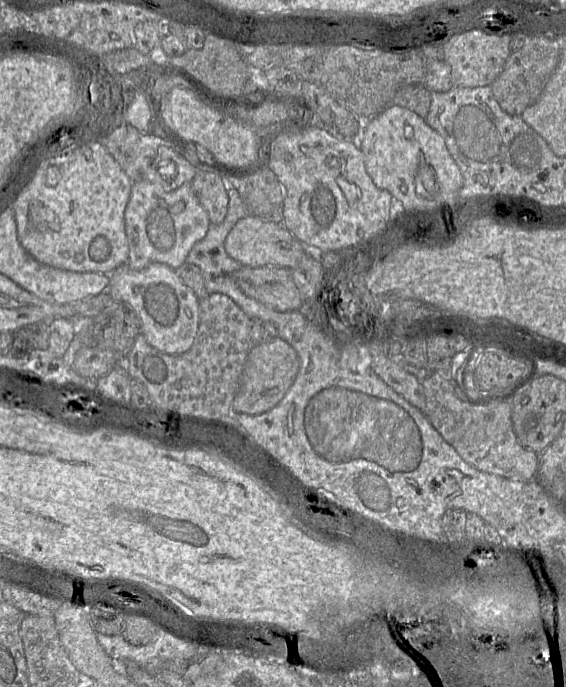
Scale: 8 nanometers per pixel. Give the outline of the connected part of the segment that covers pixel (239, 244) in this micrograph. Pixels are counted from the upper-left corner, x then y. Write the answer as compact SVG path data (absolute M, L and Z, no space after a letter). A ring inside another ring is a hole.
M254 216L240 219L227 235L224 243L226 253L244 267L282 267L293 269L297 266L306 247L300 243L284 224L261 220Z

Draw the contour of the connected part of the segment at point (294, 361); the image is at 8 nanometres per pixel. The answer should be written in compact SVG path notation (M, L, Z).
M276 337L253 346L241 376L241 385L232 402L236 413L259 415L274 408L293 384L299 370L299 358L295 349L283 339Z

